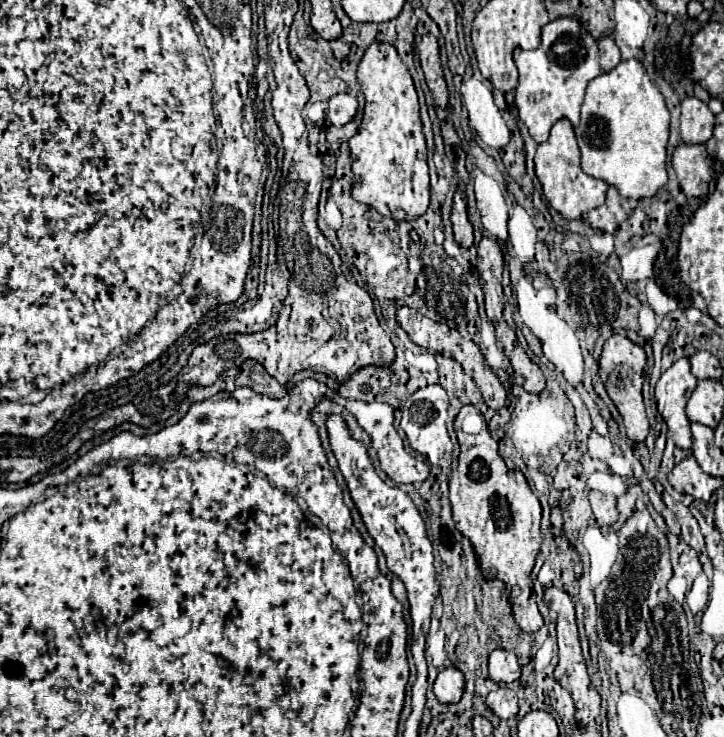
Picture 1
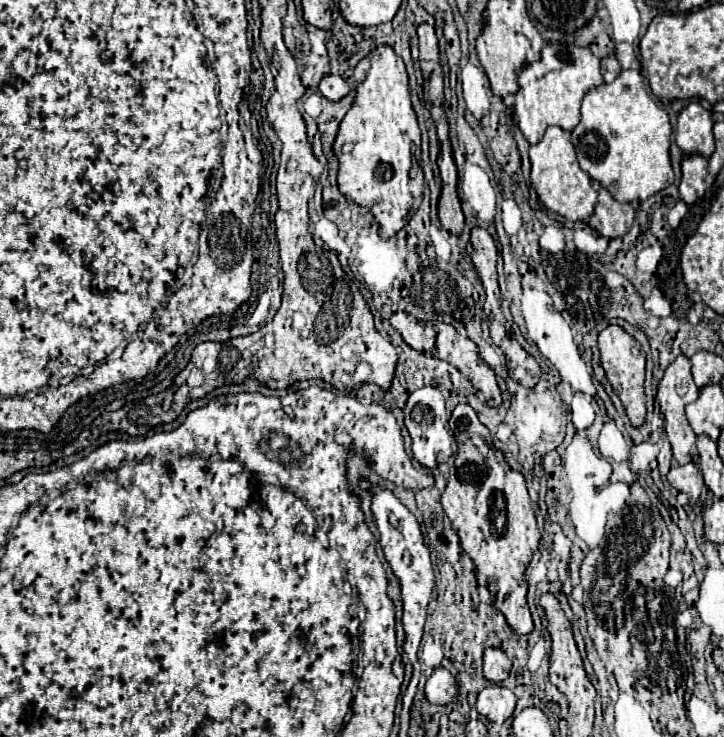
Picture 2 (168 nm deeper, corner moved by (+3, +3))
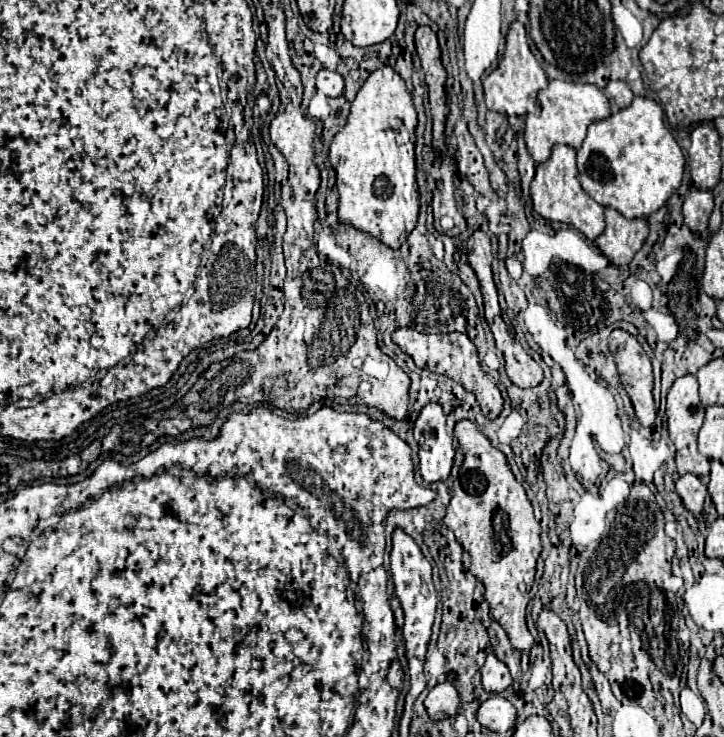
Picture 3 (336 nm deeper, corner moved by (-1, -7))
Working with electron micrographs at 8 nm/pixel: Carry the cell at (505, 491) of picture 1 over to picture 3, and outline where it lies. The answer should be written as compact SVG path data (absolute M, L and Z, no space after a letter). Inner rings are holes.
M468 419L456 423L454 435L464 451L464 463L460 469L460 485L458 489L452 489L444 523L454 531L456 541L470 553L470 571L484 583L484 597L490 603L494 619L508 633L510 643L516 649L530 649L534 637L526 627L526 605L528 591L534 583L536 559L542 551L540 523L534 519L532 503L528 501L524 487L514 479L504 453Z

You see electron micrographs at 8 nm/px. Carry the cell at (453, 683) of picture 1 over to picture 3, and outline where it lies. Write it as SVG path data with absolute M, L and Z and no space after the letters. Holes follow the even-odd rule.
M446 681L446 683L436 685L428 693L424 705L426 705L430 719L448 719L448 717L456 715L458 705L460 705L460 697L458 697L456 687Z

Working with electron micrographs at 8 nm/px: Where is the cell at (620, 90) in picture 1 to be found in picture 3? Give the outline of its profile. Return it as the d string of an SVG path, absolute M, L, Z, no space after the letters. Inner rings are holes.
M634 97L628 107L596 119L578 149L582 189L600 205L614 207L628 219L658 211L682 185L684 155L664 123L662 107L650 97Z

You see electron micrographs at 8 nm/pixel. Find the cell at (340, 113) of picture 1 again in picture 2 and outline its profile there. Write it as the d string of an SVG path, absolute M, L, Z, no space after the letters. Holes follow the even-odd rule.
M324 75L322 81L320 81L320 93L330 99L330 101L338 101L342 99L346 93L350 91L348 83L340 77L340 75Z

